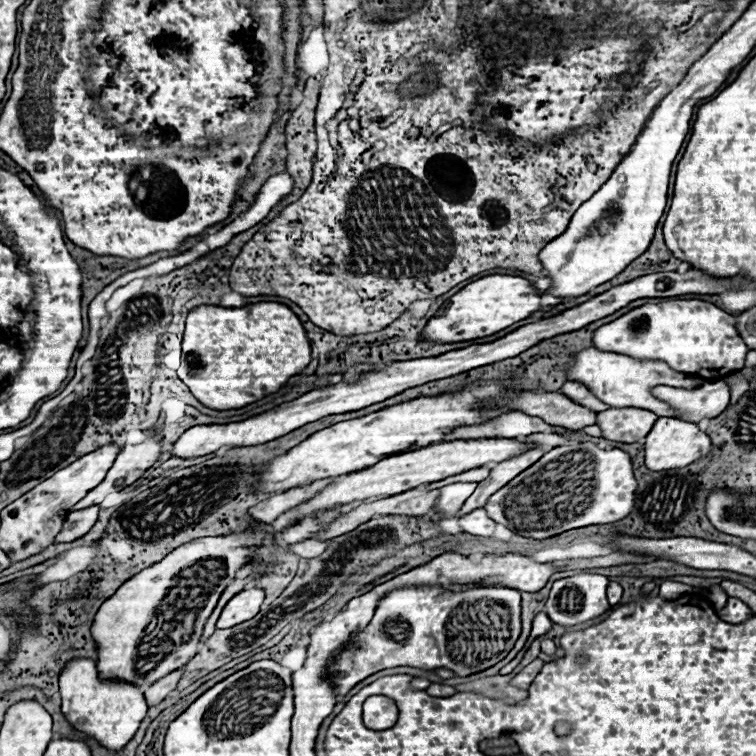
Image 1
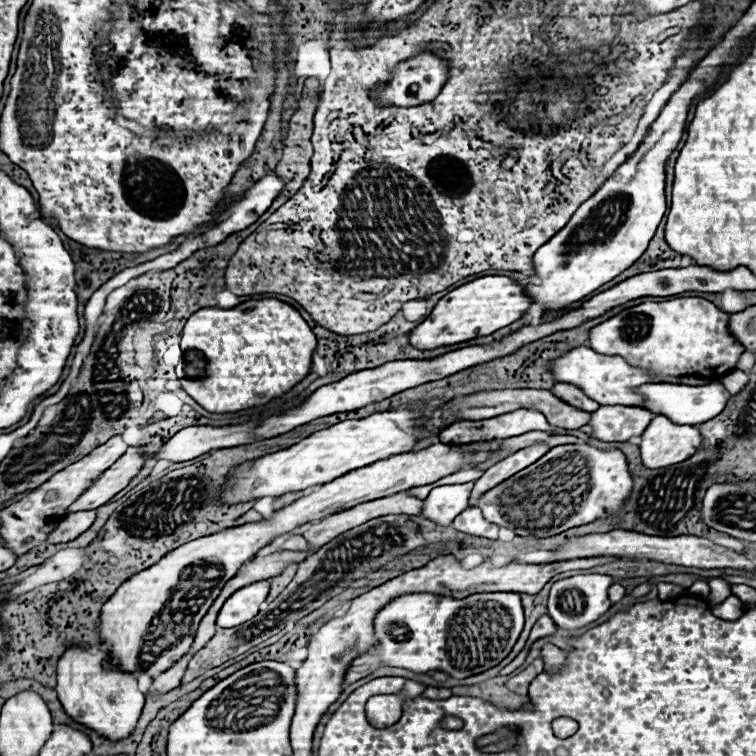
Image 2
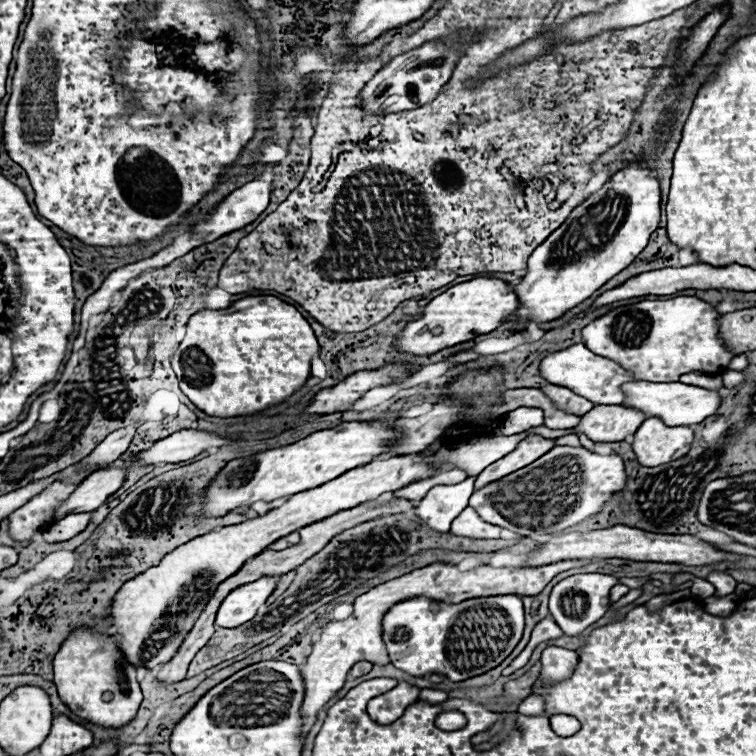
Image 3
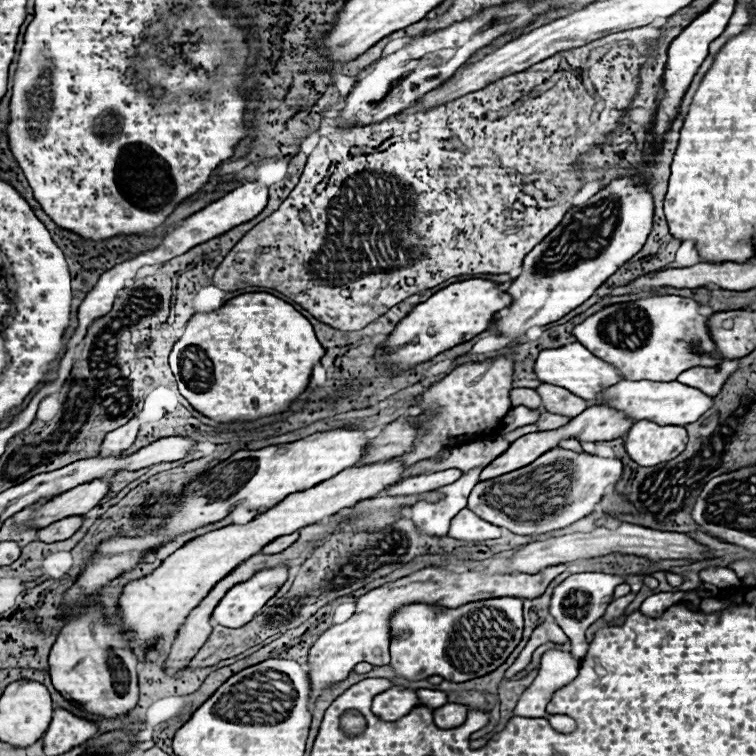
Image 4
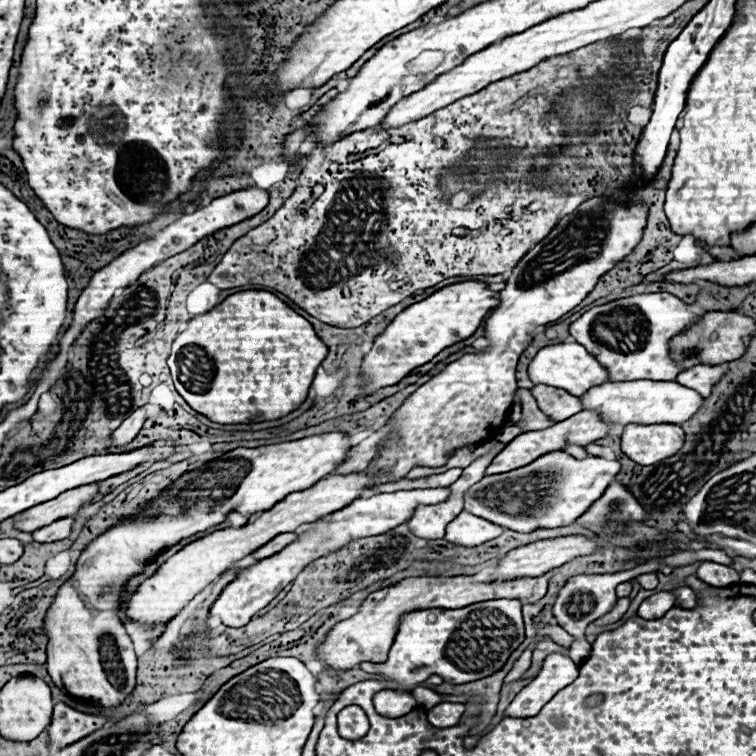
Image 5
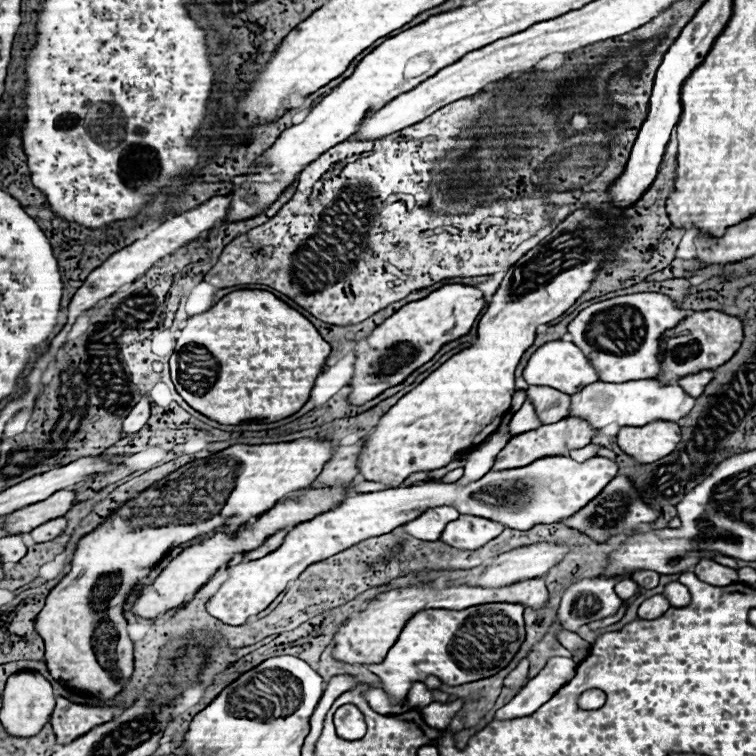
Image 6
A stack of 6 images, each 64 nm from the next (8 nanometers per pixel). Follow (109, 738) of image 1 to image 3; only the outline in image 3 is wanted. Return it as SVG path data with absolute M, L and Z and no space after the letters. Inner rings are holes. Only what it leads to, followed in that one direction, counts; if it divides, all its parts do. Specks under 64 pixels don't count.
M76 630L64 640L54 658L54 684L62 702L76 716L102 728L124 728L132 722L142 702L136 668L120 654L116 640L88 630Z

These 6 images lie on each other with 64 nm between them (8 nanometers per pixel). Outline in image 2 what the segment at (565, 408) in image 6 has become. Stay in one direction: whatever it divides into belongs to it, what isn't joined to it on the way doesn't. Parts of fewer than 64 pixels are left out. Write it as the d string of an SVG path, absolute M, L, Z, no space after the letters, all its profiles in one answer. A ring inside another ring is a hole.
M558 382L550 392L558 394L560 398L564 398L564 402L568 402L568 404L580 408L580 410L592 412L592 410L598 410L598 408L600 408L600 404L594 402L592 398L588 398L578 386L570 386L570 384L560 384L560 382Z

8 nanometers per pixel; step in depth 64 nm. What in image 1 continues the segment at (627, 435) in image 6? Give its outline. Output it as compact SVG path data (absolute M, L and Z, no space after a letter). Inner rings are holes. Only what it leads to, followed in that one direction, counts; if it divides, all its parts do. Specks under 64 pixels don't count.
M658 418L654 428L650 430L650 434L646 436L646 466L654 472L662 472L662 470L678 470L684 468L688 464L694 464L702 458L706 458L712 452L712 440L708 434L704 434L702 430L698 430L696 424L692 422L684 422L678 418Z

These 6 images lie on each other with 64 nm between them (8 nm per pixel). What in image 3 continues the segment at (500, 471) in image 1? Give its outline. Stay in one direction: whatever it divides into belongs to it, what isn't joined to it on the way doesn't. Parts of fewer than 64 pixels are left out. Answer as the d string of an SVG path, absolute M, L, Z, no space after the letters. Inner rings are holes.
M532 436L532 438L522 440L514 452L510 452L508 456L496 460L484 472L480 472L476 476L474 488L480 490L482 486L486 486L490 482L496 482L496 480L500 480L500 478L532 464L534 460L538 460L540 456L544 456L552 448L554 448L554 440L548 440L548 438L542 438L542 436Z

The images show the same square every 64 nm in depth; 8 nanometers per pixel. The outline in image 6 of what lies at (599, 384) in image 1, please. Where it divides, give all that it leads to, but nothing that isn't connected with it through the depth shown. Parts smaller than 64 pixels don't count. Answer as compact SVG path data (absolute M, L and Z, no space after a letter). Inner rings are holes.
M554 340L540 346L528 360L528 366L524 368L524 378L530 386L550 386L566 394L576 394L584 386L600 380L598 372L594 370L592 362L584 356L584 352L574 342L566 342L566 340Z

